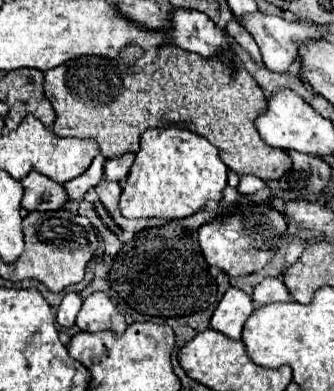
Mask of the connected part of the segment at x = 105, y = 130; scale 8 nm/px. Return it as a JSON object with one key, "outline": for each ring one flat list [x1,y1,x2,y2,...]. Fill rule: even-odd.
{"outline":[[173,45,161,47,159,59,151,65,143,75,121,75,113,69,113,63,105,57,77,57,71,61,65,61,63,65,51,69,45,73,45,95,51,101,57,119,53,123,53,133,61,137,77,137,77,139,95,139,99,143,101,155,105,159,121,157,125,153,137,153,139,139,143,131,151,127,179,127,193,131,207,141,211,141,219,149,221,161,229,167,229,171,241,175,255,175,263,181,279,179,287,169,291,169,291,157,281,151,265,145,261,141,253,121,265,111,265,97,261,87,255,83,255,79,247,73,241,59,231,53,223,51,219,57,203,59,195,53,185,53]]}

